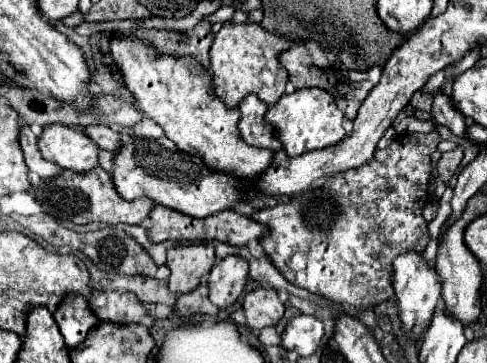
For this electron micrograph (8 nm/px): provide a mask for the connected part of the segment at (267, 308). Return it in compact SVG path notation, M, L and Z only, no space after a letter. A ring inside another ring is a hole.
M254 289L244 297L242 305L250 329L276 325L284 315L284 303L274 289Z

